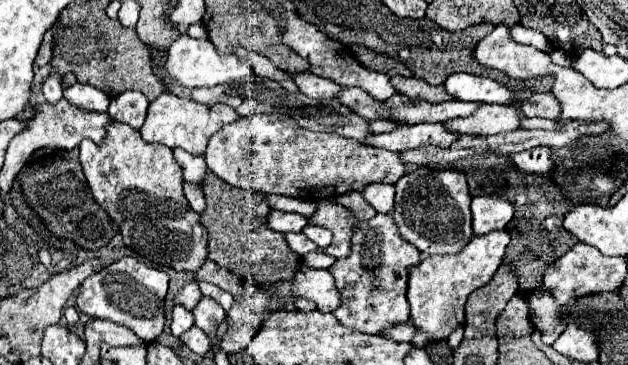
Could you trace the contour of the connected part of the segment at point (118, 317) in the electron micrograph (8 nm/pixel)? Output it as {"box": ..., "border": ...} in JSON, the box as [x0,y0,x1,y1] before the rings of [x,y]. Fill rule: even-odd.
{"box":[76,256,168,342],"border":[[[124,256],[100,272],[88,276],[76,300],[80,312],[90,318],[102,318],[130,328],[138,338],[152,342],[164,330],[164,296],[168,290],[168,274],[146,264],[140,264],[132,256]]]}

